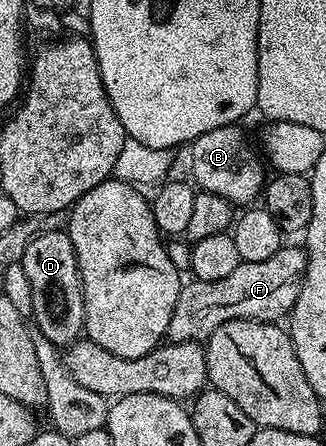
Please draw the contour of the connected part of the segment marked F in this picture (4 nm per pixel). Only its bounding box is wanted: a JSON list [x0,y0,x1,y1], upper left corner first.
[167,246,307,344]

